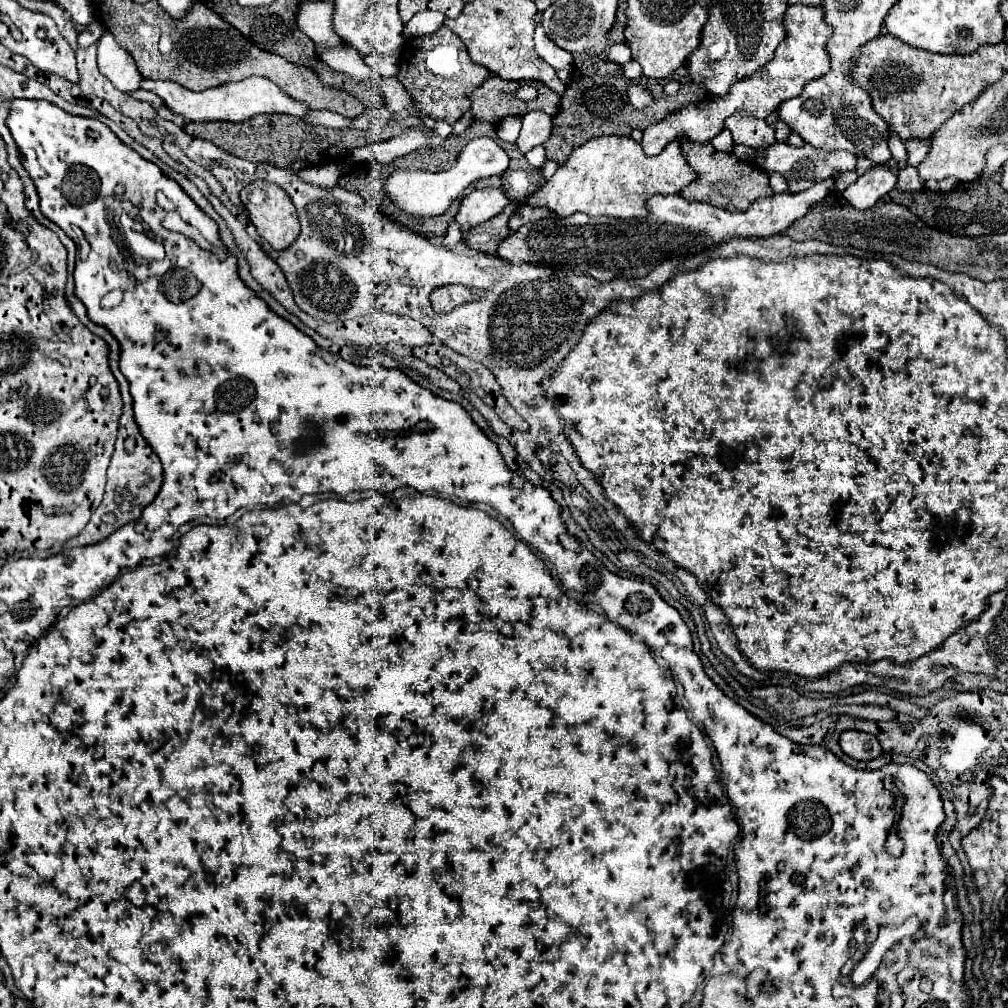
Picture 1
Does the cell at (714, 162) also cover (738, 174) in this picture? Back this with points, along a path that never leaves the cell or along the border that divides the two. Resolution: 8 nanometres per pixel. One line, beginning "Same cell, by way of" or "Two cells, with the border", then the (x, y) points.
Same cell, by way of (722, 175)

